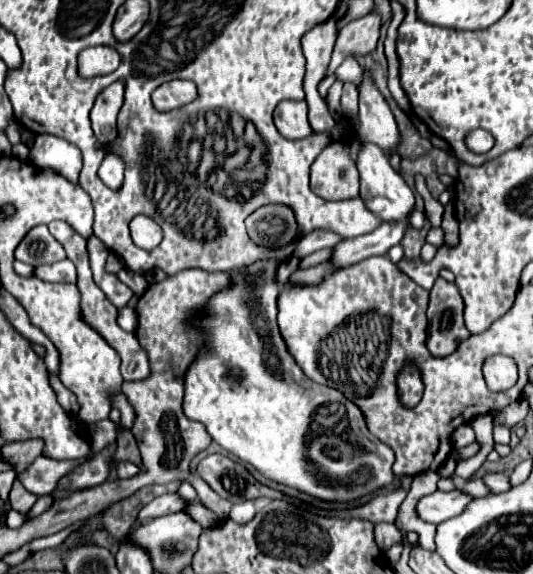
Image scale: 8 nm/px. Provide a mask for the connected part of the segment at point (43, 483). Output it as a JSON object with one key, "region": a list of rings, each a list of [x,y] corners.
{"region":[[[37,457],[29,469],[19,473],[19,481],[25,485],[25,489],[37,497],[51,495],[61,475],[65,475],[71,467],[77,467],[87,461],[88,458],[78,459],[73,463],[59,463],[53,459]]]}

